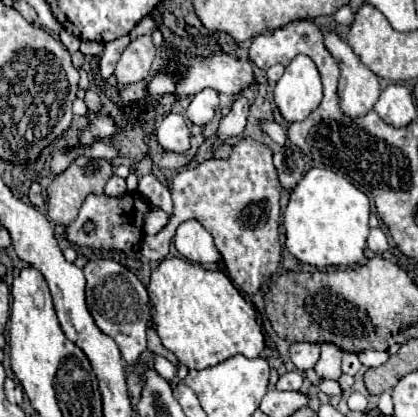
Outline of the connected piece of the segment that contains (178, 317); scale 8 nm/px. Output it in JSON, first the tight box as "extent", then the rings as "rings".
{"extent":[149,257,265,369],"rings":[[[165,257],[149,281],[149,297],[155,307],[155,329],[161,343],[189,369],[207,369],[233,355],[259,357],[265,339],[257,323],[257,311],[235,289],[223,271],[207,271],[199,263],[181,257]]]}

